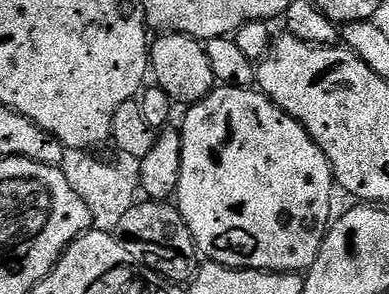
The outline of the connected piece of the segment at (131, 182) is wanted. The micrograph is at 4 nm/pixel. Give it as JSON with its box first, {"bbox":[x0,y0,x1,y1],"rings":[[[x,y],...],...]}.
{"bbox":[60,149,140,232],"rings":[[[66,149],[60,169],[92,213],[94,226],[102,232],[112,232],[136,204],[140,192],[140,158],[120,154],[113,163],[105,163],[83,149]]]}

